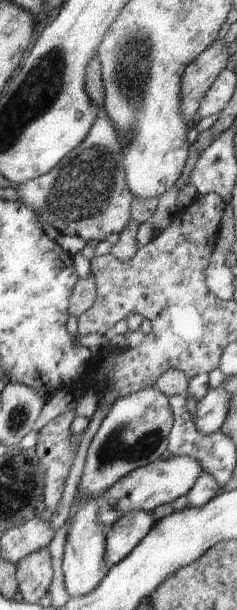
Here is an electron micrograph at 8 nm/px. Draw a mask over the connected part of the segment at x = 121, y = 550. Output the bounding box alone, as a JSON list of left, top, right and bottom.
[105,511,157,571]

